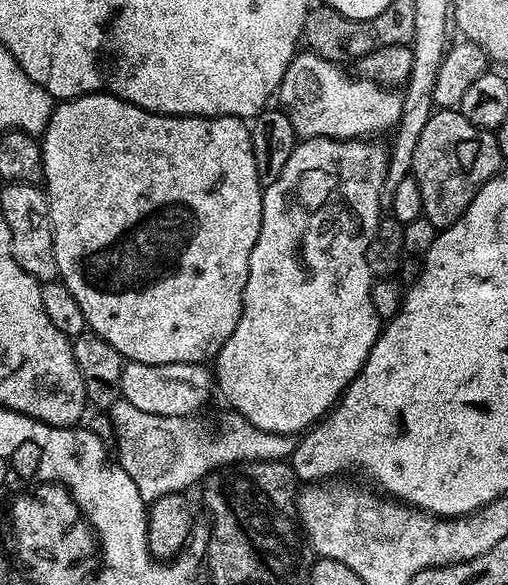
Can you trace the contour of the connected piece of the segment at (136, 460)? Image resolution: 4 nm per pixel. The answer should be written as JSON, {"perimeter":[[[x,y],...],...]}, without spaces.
{"perimeter":[[[121,399],[113,403],[112,433],[116,436],[114,457],[120,466],[134,479],[138,495],[146,503],[162,499],[162,495],[184,493],[191,485],[199,486],[208,476],[204,472],[216,472],[230,465],[243,465],[246,461],[283,461],[291,458],[296,450],[296,441],[286,433],[271,433],[254,427],[235,411],[224,417],[224,431],[212,437],[204,432],[201,437],[192,437],[192,429],[184,422],[188,417],[154,415],[140,411]]]}

